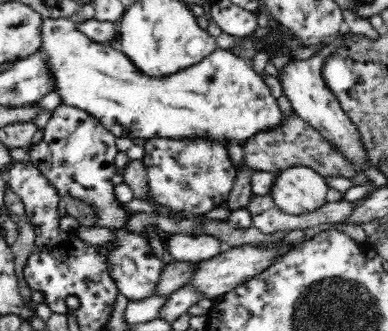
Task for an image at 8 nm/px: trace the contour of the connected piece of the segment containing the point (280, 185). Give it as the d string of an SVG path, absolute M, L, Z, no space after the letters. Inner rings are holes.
M292 166L276 174L271 195L284 214L304 216L327 204L327 182L307 166Z

